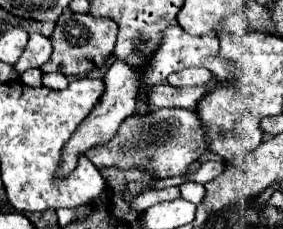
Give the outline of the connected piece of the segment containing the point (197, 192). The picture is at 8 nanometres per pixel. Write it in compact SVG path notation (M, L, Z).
M186 182L180 186L180 198L190 200L192 204L198 204L204 198L204 186L194 184L194 182Z

